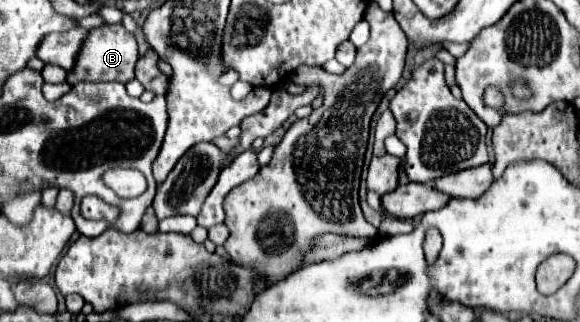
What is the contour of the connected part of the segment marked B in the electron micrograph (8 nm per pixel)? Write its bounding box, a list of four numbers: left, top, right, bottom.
[67,25,139,85]

